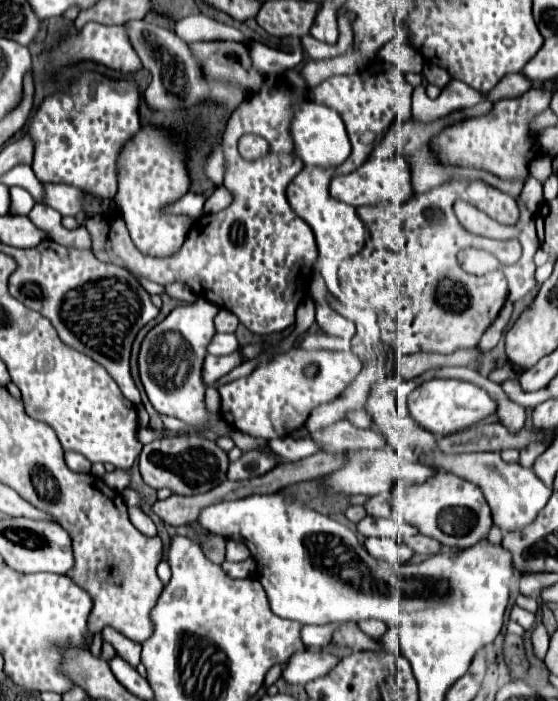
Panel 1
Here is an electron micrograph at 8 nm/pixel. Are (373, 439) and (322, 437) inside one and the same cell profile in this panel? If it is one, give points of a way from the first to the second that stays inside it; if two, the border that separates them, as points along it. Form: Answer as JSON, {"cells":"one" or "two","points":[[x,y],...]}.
{"cells":"one","points":[[347,442]]}

